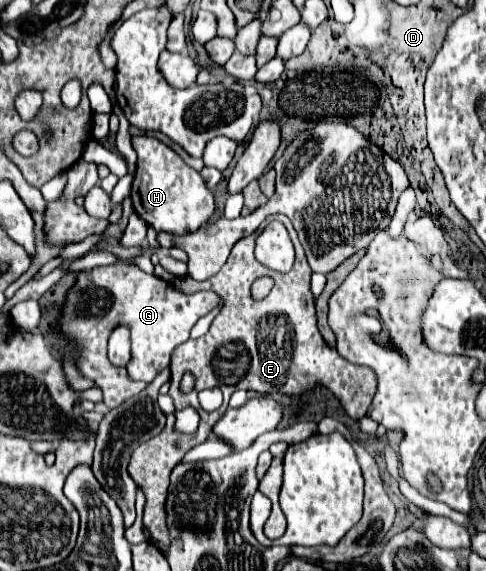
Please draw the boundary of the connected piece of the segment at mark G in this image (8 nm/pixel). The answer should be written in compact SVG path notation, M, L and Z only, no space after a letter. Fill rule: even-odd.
M116 263L108 267L94 267L94 273L82 273L78 277L76 285L68 293L58 329L80 345L82 357L78 361L78 369L102 389L104 405L114 409L128 397L140 393L146 383L152 383L160 371L170 367L172 349L188 341L194 323L210 313L218 301L220 297L212 291L182 293L172 283L156 275L142 273L128 263ZM116 325L128 325L132 331L132 361L126 367L128 373L122 367L112 367L106 357L106 341Z

